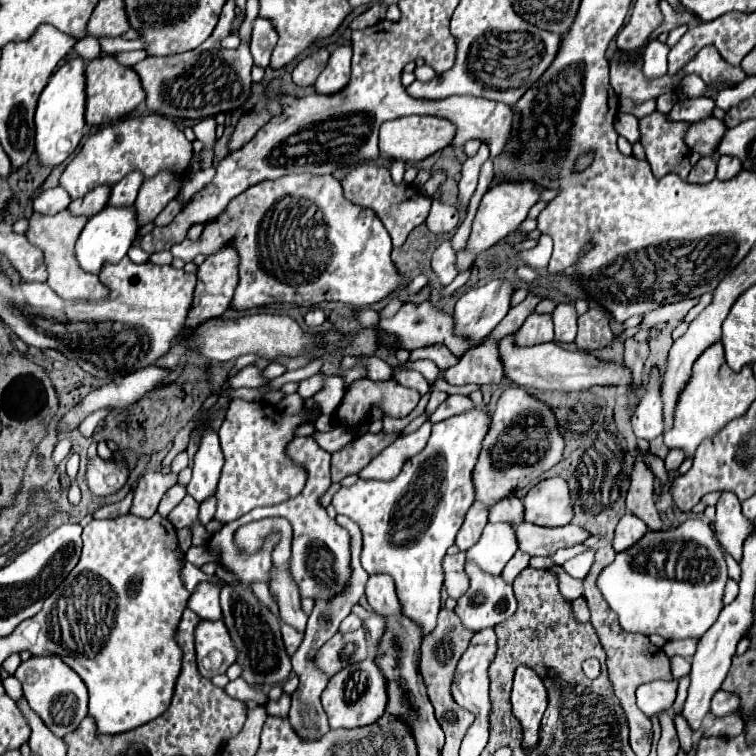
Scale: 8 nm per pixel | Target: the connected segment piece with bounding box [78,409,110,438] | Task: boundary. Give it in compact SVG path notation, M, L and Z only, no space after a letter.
M101 409L89 415L78 428L82 435L86 438L90 437L94 432L94 429L97 427L99 421L103 419L103 416L105 418L109 411L110 410L108 409Z

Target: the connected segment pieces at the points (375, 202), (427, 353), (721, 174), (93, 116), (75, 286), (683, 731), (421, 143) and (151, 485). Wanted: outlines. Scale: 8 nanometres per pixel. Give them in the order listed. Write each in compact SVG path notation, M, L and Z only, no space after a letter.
M363 163L363 165L351 169L341 179L341 187L343 187L345 199L349 199L353 205L359 205L363 209L371 209L381 219L381 223L385 225L385 229L389 231L389 235L393 239L393 247L401 247L405 243L407 235L417 225L421 225L429 215L431 199L425 197L419 187L409 185L405 181L395 185L391 175L389 175L389 169L387 167L381 169L375 163Z
M433 345L433 347L423 347L423 349L417 349L417 351L411 351L409 355L409 361L417 361L417 359L429 359L433 361L439 369L449 369L453 367L459 359L451 355L451 351L443 345Z
M719 157L717 179L731 179L741 171L741 161L737 157Z
M99 55L87 63L87 125L99 127L109 123L111 117L121 117L131 113L141 101L145 101L145 91L141 87L139 75L131 67L123 67L113 55Z
M63 211L63 213L55 213L55 215L33 213L33 217L29 219L29 231L25 237L33 245L41 247L41 251L45 251L45 265L47 265L47 273L49 273L47 283L61 299L89 299L89 297L101 299L101 295L105 295L105 289L101 287L97 275L83 271L75 259L75 241L79 237L79 233L83 231L87 219L89 217L71 215L71 211Z
M677 715L677 717L675 717L675 727L677 727L677 733L679 733L681 749L683 749L685 753L689 753L689 751L693 749L693 733L689 731L689 727L685 727L683 715Z
M411 115L411 117L399 117L389 123L381 125L379 131L379 149L381 153L389 155L391 159L401 157L407 163L417 163L423 161L425 157L445 149L451 145L455 137L455 125L443 117L433 117L433 115Z
M161 472L145 473L133 491L131 513L141 517L141 519L153 517L161 497L167 493L167 489L171 489L177 484L177 480L177 474L172 472L168 474Z

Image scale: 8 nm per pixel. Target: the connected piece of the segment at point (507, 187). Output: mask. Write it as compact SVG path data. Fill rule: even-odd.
M533 181L503 183L503 185L497 185L497 187L489 189L489 191L483 195L481 203L479 203L479 209L477 209L477 215L475 215L475 221L473 221L473 231L471 231L467 249L457 253L459 271L465 271L465 269L475 261L475 257L477 257L481 251L485 251L487 247L499 243L499 241L505 239L509 233L517 231L519 225L525 221L529 209L539 201L539 197L541 197L543 191L545 191L545 187L543 187L543 185L537 185L537 183L533 183Z

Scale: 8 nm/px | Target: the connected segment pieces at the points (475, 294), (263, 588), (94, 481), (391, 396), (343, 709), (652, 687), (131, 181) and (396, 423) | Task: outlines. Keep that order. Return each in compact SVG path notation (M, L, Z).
M499 279L467 291L455 305L457 333L471 339L487 337L511 309L513 293L515 287Z
M254 582L251 587L259 601L267 605L270 611L279 619L278 605L273 601L268 586L265 583Z
M91 443L87 463L87 485L95 495L105 497L117 493L125 485L127 477L129 471L123 461L103 461L95 451L95 443Z
M363 379L345 391L345 399L337 409L337 423L349 429L365 423L369 411L379 405L393 417L407 417L419 403L419 391L399 385L397 381L375 383Z
M365 659L361 663L353 663L349 667L345 667L343 671L335 673L329 679L329 685L325 687L321 701L323 701L323 709L329 717L331 729L363 727L363 725L375 723L385 713L387 681L379 669L379 665L373 659Z
M649 681L637 687L637 707L645 715L657 715L669 709L677 695L677 681Z
M135 169L129 175L125 175L125 179L121 179L119 183L113 185L109 205L113 205L113 207L133 205L135 199L137 199L137 191L139 191L141 183L143 183L143 173L141 171Z
M386 415L383 418L383 431L385 431L386 433L401 431L409 424L408 420L409 419L392 418Z

